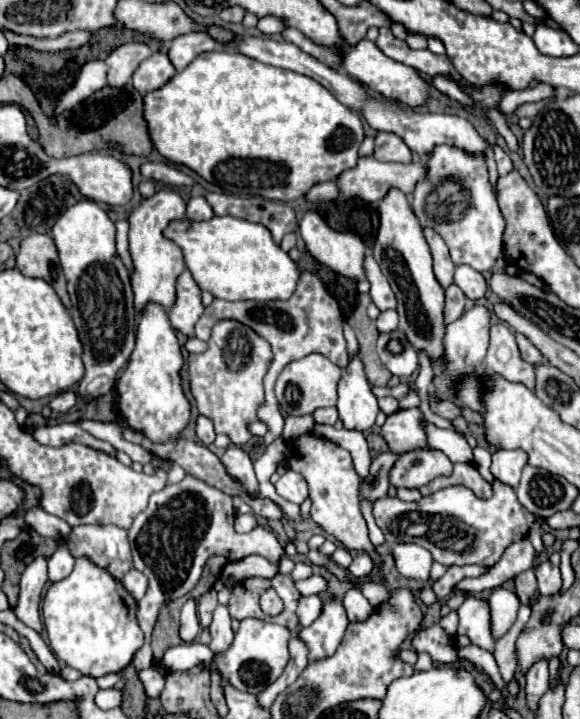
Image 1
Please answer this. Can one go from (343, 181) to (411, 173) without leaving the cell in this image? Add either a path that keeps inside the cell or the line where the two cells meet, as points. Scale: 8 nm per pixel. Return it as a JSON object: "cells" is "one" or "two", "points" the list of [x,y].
{"cells":"one","points":[[347,177]]}

